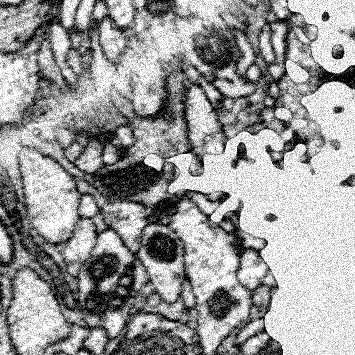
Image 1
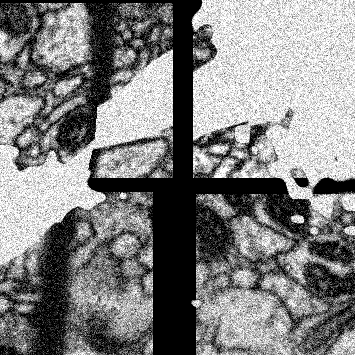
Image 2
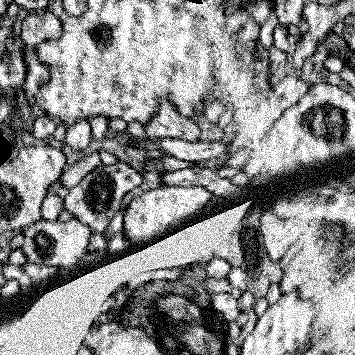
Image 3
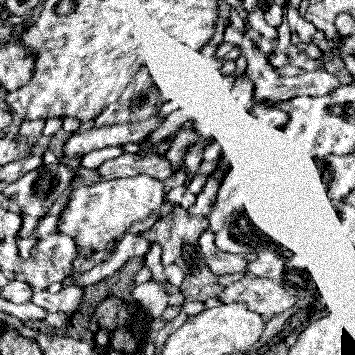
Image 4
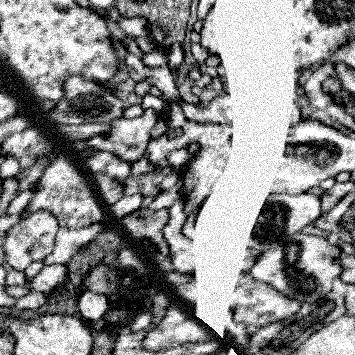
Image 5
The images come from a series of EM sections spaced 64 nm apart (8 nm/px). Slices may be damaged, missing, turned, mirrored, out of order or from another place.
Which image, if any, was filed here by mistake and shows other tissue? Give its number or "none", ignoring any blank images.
none

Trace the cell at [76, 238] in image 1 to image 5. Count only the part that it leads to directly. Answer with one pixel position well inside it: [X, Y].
[257, 305]

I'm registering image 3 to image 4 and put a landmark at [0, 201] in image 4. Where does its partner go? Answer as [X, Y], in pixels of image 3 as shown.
[60, 213]

